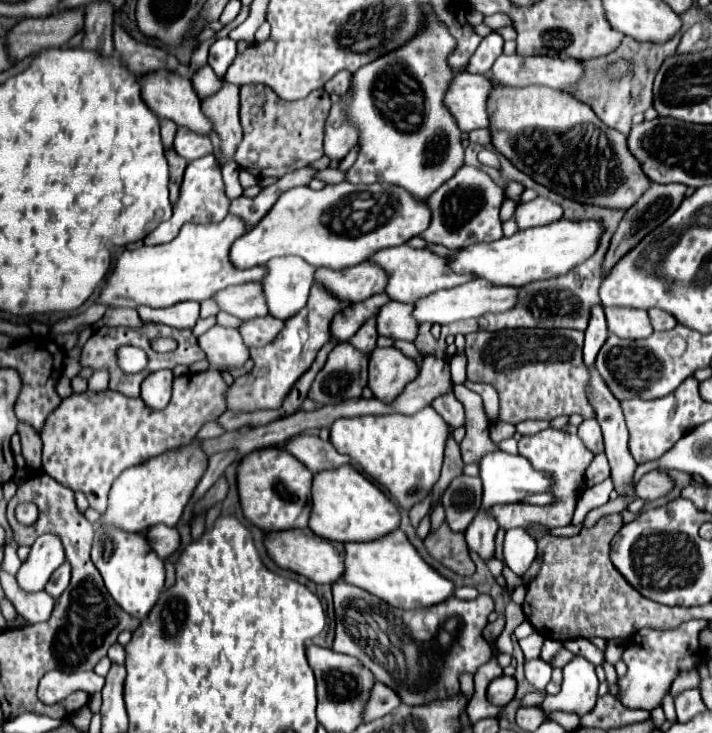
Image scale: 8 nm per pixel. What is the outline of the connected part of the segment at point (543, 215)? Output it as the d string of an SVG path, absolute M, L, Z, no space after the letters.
M537 197L529 203L519 203L515 209L515 221L519 231L549 225L553 221L559 221L563 215L563 209L557 203L551 203L549 199Z

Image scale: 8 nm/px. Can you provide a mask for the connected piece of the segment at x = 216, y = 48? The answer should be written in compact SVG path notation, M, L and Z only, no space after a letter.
M221 35L219 39L215 39L215 43L209 49L209 65L213 67L217 77L225 75L235 55L237 55L237 43L229 35Z

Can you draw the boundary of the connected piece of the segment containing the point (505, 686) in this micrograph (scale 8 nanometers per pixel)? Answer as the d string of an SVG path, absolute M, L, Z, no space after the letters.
M501 675L501 677L497 677L497 679L493 679L489 683L489 687L487 687L487 699L493 705L507 705L515 697L515 689L517 689L515 677Z

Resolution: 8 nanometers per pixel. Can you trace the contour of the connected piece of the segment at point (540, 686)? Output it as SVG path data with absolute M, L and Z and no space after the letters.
M529 659L525 661L525 677L537 691L543 691L551 681L551 667L543 659Z

